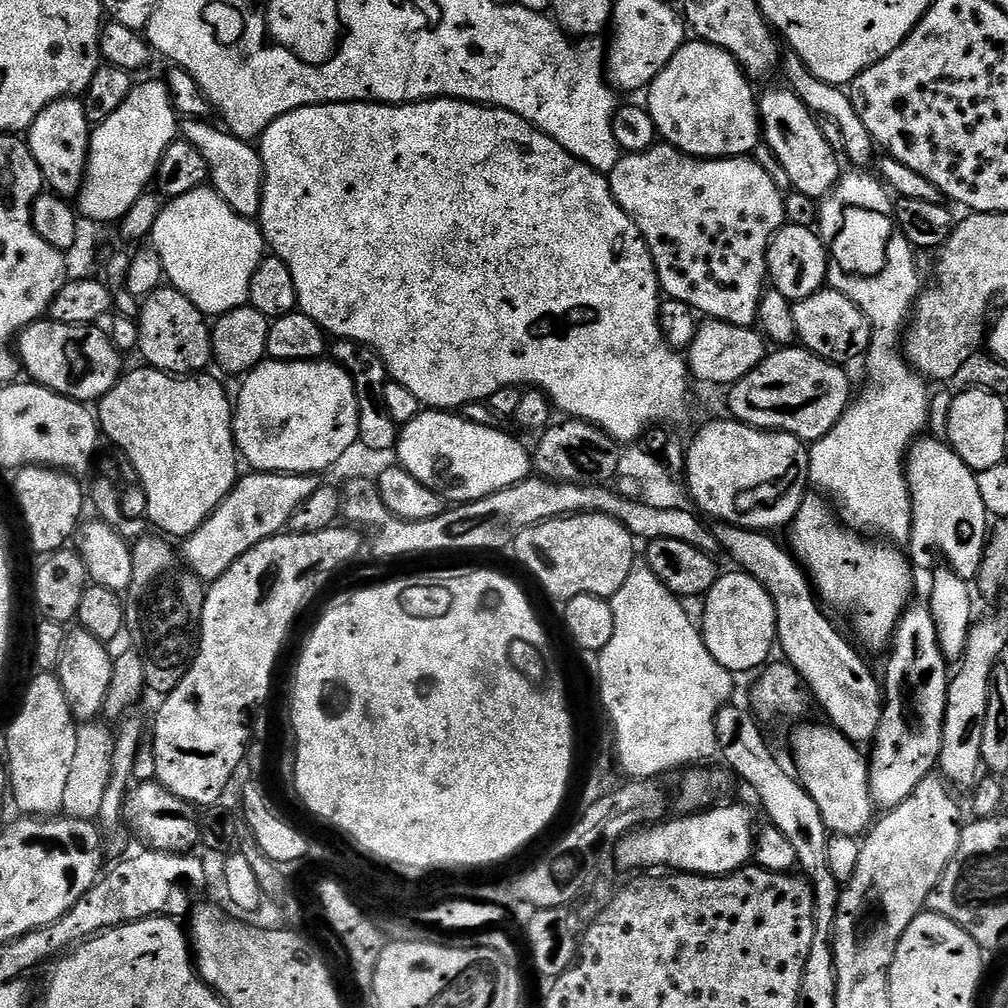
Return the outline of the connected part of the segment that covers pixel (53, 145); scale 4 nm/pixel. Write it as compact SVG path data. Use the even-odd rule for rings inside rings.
M80 98L55 100L34 118L28 127L26 139L38 170L42 170L44 183L55 195L65 198L79 197L84 172L88 168L88 141L90 125L86 118L84 101Z

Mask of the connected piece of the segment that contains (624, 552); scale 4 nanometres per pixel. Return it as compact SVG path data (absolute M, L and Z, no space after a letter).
M584 512L580 516L562 516L558 520L548 520L545 524L535 524L533 528L527 528L522 530L522 534L518 534L514 545L514 551L516 556L520 559L520 564L553 596L554 599L560 600L559 602L567 602L578 598L579 596L603 596L605 598L611 598L612 595L618 590L622 590L622 582L626 582L626 574L630 574L632 565L637 563L638 556L636 556L636 548L634 545L634 537L629 532L626 526L622 526L612 516L606 514L598 514L597 512Z

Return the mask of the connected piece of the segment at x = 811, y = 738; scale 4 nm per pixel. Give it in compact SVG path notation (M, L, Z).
M831 726L800 728L792 736L795 775L821 811L829 833L863 837L874 823L872 791L868 781L868 760L859 747Z

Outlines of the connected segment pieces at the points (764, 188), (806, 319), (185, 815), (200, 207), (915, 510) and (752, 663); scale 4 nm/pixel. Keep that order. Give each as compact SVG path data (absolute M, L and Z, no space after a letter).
M657 142L647 152L630 152L621 155L620 161L614 166L614 170L607 173L606 176L618 206L636 223L636 228L640 231L646 243L648 243L648 249L656 267L656 276L660 279L663 295L670 300L686 302L686 306L690 306L693 312L701 317L725 320L726 323L733 324L739 328L750 328L757 323L760 314L760 299L764 297L766 281L769 279L768 247L772 244L773 236L786 223L786 217L784 217L784 196L780 193L780 188L776 185L775 178L758 161L752 159L756 158L730 156L722 160L706 160L699 156L688 156L686 153L677 150L673 144Z
M825 286L819 292L810 294L810 298L802 298L792 305L794 310L794 326L796 340L814 355L828 360L831 364L847 365L847 360L856 360L868 351L872 340L872 327L862 314L862 310L846 294L837 288Z
M158 782L137 783L124 799L124 820L128 831L136 840L140 839L144 843L141 845L145 849L153 852L187 853L197 847L200 825L197 813L192 812L195 812L193 805L170 794L170 790Z
M211 186L168 200L154 222L150 244L160 255L167 283L190 298L208 318L219 318L248 304L250 278L266 255L259 223L230 210Z
M921 438L916 441L906 461L908 474L908 489L912 495L912 538L910 541L910 560L913 565L919 566L923 560L928 560L932 552L941 556L943 563L958 576L967 582L979 577L980 564L984 561L984 546L988 542L990 531L990 517L986 506L982 502L982 494L978 494L976 473L962 462L962 458L952 445L940 440Z
M743 570L731 571L725 576L723 573L717 579L715 586L708 591L707 596L703 597L704 624L702 623L702 631L704 641L710 650L710 654L714 654L714 662L718 662L718 666L722 666L727 672L739 674L739 672L752 672L755 668L756 672L763 669L773 659L772 648L774 652L778 644L776 638L776 607L768 591L754 577Z

